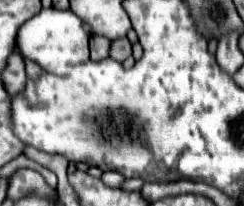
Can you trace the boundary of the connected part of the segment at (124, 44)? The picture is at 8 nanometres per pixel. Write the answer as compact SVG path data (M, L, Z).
M126 37L124 39L116 39L116 41L110 41L110 57L112 59L124 61L130 55L132 55L132 45L130 45L130 41Z

